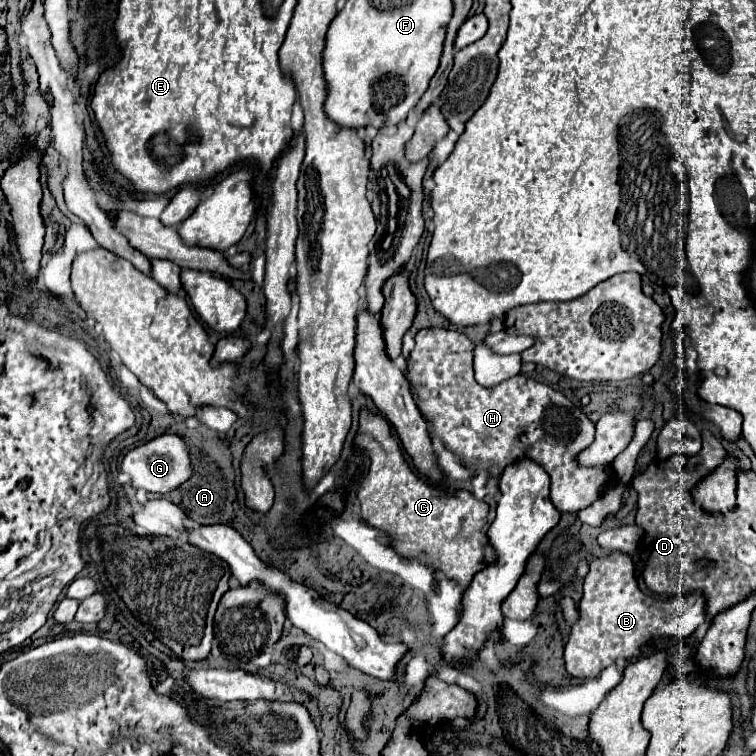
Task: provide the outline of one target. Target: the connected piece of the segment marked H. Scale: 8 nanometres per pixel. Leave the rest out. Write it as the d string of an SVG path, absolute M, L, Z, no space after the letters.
M423 328L415 336L415 350L407 360L409 362L407 378L421 400L419 404L421 414L433 422L437 436L475 474L479 470L491 470L493 466L505 468L511 462L519 460L521 456L529 456L539 464L543 464L543 468L551 474L551 502L559 512L573 514L591 506L601 496L603 486L611 484L615 478L611 464L587 468L577 462L577 454L589 448L595 438L595 424L587 418L587 414L581 408L577 408L561 392L555 392L553 388L523 374L517 374L493 388L477 384L477 380L473 378L473 348L475 344L457 330Z

